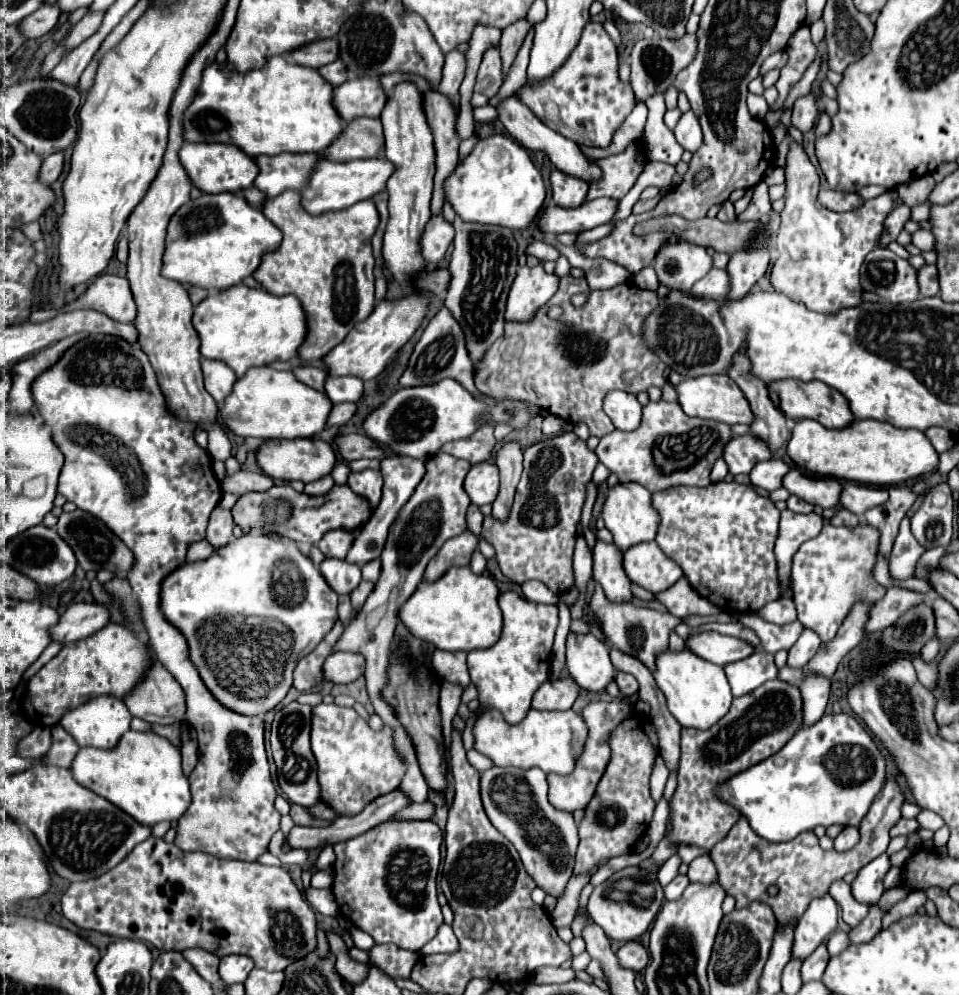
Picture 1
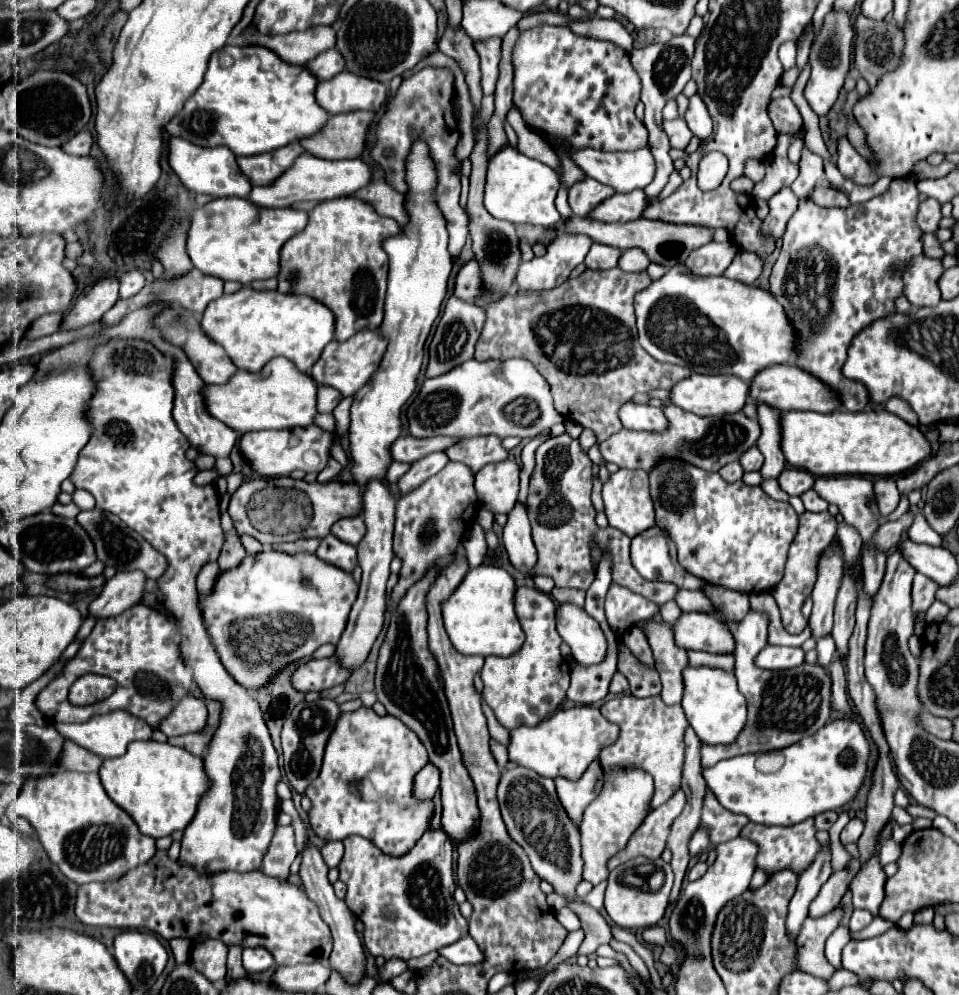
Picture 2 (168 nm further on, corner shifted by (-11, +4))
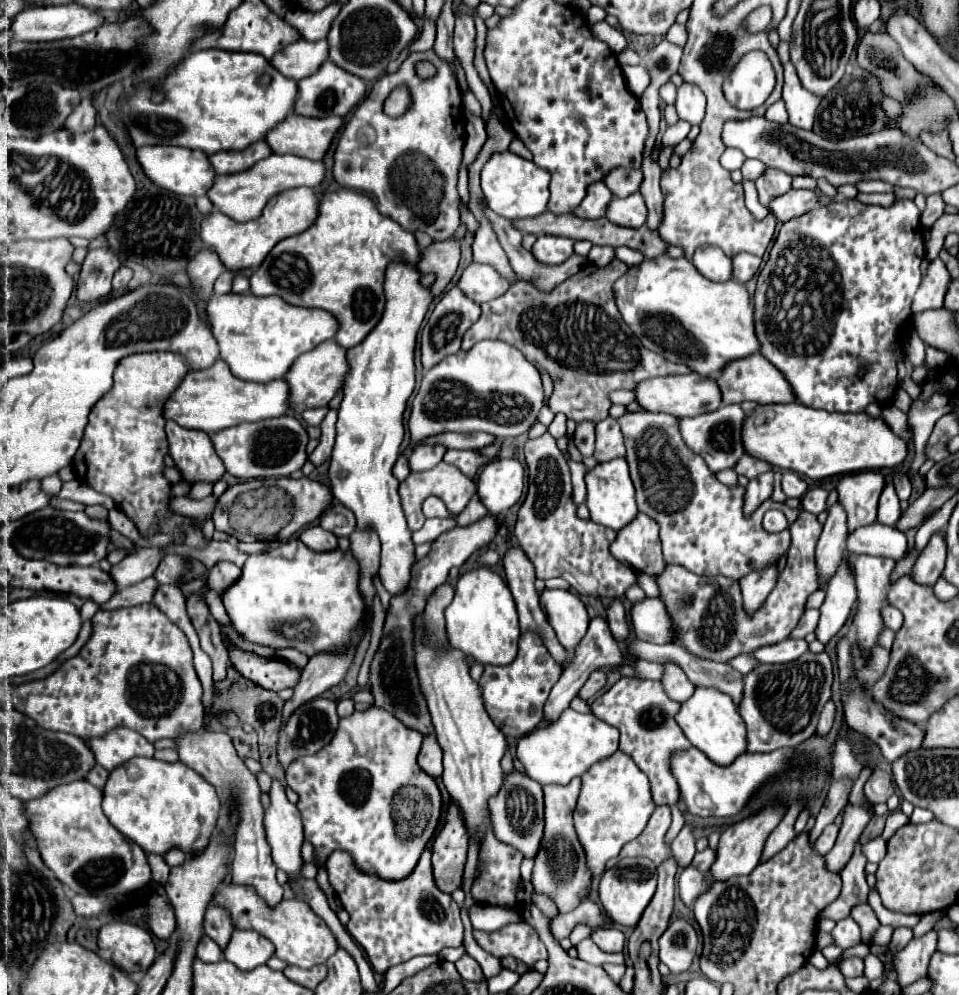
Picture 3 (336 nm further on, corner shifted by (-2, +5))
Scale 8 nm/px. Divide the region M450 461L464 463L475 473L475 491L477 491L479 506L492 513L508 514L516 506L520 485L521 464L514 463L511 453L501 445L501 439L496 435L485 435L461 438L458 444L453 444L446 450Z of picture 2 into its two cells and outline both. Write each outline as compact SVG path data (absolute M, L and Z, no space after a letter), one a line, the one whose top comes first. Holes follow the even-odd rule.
M496 435L461 438L458 444L446 450L446 455L450 461L464 463L475 474L485 465L511 457L511 453L502 447L501 439Z
M505 460L485 465L475 474L479 506L492 513L508 514L516 506L521 464Z

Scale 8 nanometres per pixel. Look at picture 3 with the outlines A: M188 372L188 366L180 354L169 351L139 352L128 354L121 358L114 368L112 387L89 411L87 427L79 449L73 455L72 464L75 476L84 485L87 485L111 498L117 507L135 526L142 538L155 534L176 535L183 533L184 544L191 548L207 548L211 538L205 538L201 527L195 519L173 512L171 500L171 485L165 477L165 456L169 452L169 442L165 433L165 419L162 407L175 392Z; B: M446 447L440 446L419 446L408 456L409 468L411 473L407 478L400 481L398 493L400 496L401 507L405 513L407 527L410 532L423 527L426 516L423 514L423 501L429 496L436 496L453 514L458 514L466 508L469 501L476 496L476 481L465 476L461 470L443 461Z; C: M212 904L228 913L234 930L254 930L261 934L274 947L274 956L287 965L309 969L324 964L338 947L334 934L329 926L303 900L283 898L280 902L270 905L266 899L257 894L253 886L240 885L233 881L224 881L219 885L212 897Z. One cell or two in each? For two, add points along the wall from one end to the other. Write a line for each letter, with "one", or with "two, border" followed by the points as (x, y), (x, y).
A: one
B: two, border (442, 461), (429, 469), (411, 472)
C: one

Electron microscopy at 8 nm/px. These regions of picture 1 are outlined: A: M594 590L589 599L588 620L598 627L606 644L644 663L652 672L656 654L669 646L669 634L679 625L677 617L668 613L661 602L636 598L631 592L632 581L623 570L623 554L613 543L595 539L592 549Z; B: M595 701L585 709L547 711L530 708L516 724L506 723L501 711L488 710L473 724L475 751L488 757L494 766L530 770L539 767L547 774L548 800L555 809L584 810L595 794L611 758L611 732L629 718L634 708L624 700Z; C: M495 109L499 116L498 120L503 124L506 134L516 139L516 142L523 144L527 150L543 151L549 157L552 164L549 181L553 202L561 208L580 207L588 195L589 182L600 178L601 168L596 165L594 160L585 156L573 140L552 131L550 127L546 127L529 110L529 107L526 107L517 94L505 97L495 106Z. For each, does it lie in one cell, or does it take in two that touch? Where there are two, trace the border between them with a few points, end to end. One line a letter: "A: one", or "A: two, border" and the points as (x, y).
A: two, border (594, 582), (598, 582), (604, 593), (613, 601), (631, 601), (666, 611)
B: two, border (579, 711), (585, 726), (585, 740), (581, 752), (568, 773), (547, 774)
C: two, border (552, 168), (555, 167), (565, 173), (574, 174), (588, 182)

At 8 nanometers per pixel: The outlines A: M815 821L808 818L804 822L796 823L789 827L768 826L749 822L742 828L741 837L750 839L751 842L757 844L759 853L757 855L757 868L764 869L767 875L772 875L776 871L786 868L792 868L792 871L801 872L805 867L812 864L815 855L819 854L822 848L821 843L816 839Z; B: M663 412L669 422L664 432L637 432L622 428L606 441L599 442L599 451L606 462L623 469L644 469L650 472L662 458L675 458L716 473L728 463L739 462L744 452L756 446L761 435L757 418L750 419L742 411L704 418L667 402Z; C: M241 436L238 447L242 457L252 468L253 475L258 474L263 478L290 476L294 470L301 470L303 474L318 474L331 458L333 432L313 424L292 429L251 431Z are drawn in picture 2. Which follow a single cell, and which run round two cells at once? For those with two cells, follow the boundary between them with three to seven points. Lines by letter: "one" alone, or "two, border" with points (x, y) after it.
A: one
B: one
C: one

